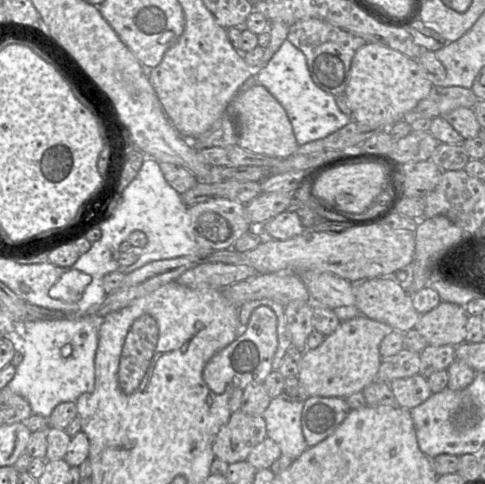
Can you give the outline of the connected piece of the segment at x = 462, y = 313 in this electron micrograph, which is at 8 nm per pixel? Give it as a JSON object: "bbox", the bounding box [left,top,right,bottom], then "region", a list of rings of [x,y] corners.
{"bbox":[415,301,468,347],"region":[[[441,301],[437,307],[420,315],[415,329],[426,340],[428,345],[457,347],[465,342],[468,317],[465,307]]]}

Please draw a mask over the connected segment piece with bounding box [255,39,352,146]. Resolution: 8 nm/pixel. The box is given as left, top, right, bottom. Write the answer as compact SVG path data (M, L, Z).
M287 39L255 78L257 84L264 86L285 110L299 146L325 138L352 121L339 109L335 96L313 82L305 55Z

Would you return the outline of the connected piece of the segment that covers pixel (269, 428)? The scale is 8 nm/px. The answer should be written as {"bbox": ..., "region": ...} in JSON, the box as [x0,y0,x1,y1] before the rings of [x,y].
{"bbox":[262,397,307,459],"region":[[[282,397],[271,399],[262,414],[266,435],[280,447],[281,453],[292,459],[307,448],[301,427],[303,402],[290,402]]]}

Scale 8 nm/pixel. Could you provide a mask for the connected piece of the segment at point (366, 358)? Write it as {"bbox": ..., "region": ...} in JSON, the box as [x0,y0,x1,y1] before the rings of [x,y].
{"bbox":[298,315,390,398],"region":[[[358,315],[348,321],[342,321],[338,328],[323,343],[313,350],[302,352],[299,363],[298,380],[309,396],[345,398],[362,390],[377,379],[377,372],[382,362],[379,348],[390,328],[388,325]]]}

